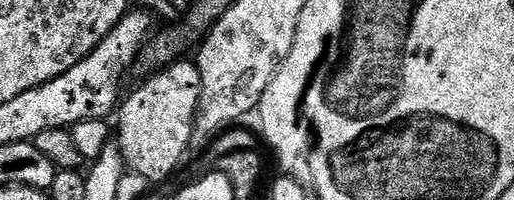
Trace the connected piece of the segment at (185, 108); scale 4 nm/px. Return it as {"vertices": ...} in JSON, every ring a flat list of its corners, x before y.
{"vertices":[[175,60,169,66,161,67,157,72,151,73,150,79,139,90,134,90,131,94,129,91,125,95,116,114,116,119,118,118,116,141,122,150,127,171,144,176,152,184,164,181,181,164,182,157,190,150,194,117,196,108,200,104,200,72,193,61,186,61]]}

